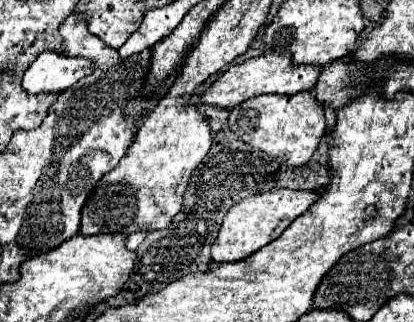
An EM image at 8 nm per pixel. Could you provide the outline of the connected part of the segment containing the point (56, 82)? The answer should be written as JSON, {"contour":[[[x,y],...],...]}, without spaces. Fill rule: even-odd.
{"contour":[[[45,50],[23,74],[23,90],[29,94],[61,92],[93,70],[93,62],[85,58],[67,58]]]}

